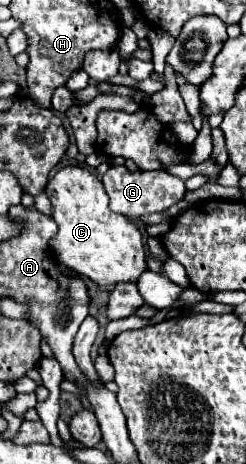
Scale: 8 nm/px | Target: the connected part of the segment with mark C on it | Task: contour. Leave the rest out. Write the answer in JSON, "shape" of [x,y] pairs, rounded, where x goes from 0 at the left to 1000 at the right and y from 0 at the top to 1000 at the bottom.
{"shape":[[[264,358],[199,388],[183,418],[207,431],[215,474],[240,487],[199,522],[199,534],[240,565],[272,569],[321,595],[378,603],[394,616],[565,603],[598,582],[581,509],[524,470],[500,470],[443,448],[427,405],[378,371],[321,358]]]}

